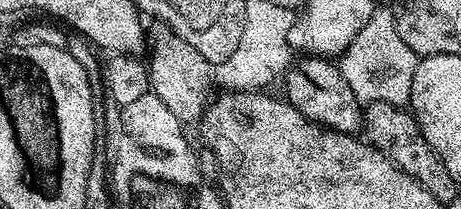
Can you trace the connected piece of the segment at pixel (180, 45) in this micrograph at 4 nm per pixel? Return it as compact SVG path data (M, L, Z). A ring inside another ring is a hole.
M154 25L154 28L149 28L149 51L148 66L152 94L160 97L160 101L164 101L164 105L168 105L168 109L172 109L172 113L176 113L178 119L201 120L205 116L208 100L211 98L212 64L200 53L196 53L196 49L192 49L192 45L184 41L184 37L180 37L173 29L165 25Z

